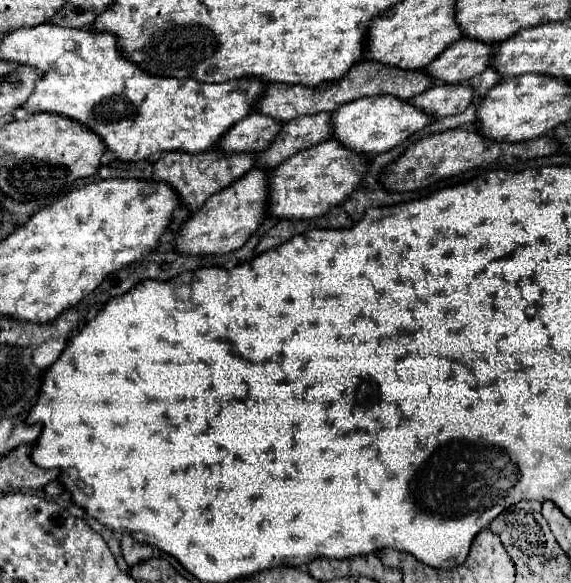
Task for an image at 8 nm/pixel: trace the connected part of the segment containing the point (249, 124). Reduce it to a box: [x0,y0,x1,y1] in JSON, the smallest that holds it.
[218,113,280,151]

